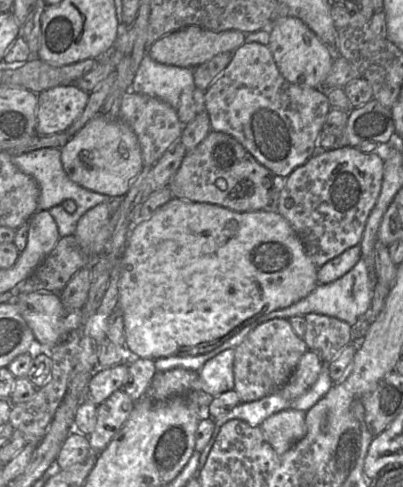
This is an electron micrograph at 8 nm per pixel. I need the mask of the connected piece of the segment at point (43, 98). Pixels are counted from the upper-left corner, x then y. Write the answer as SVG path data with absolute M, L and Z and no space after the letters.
M60 85L39 93L37 134L52 135L66 131L84 111L89 95L76 85Z

